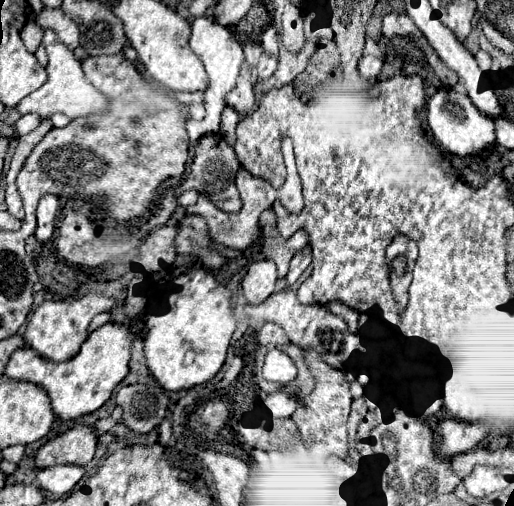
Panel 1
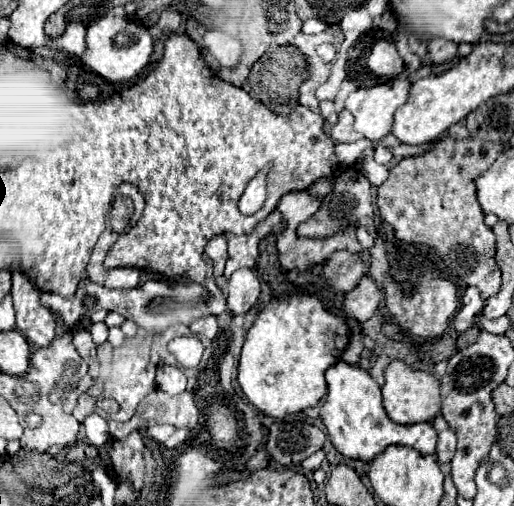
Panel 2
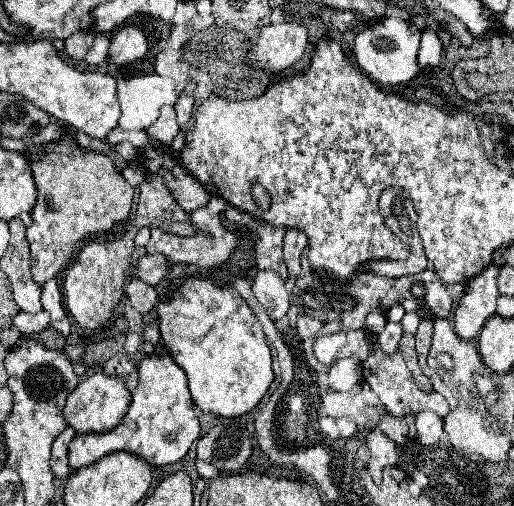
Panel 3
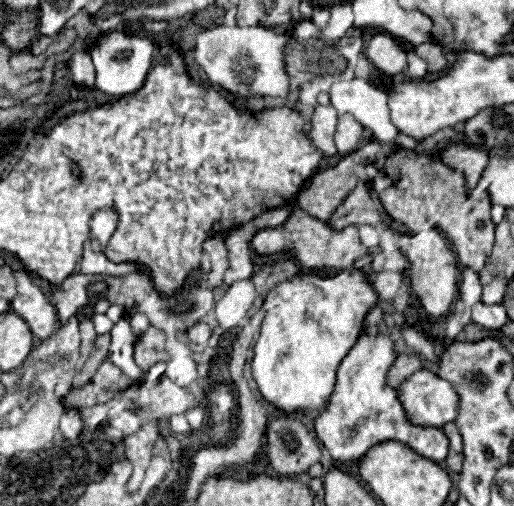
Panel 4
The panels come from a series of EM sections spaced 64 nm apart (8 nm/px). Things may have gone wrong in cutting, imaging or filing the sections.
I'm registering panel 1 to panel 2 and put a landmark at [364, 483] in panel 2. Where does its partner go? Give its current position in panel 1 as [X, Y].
[56, 436]

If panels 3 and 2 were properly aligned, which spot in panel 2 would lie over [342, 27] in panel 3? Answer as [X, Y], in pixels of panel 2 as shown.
[168, 27]

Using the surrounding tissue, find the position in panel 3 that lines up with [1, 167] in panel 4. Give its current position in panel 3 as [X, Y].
[501, 162]

